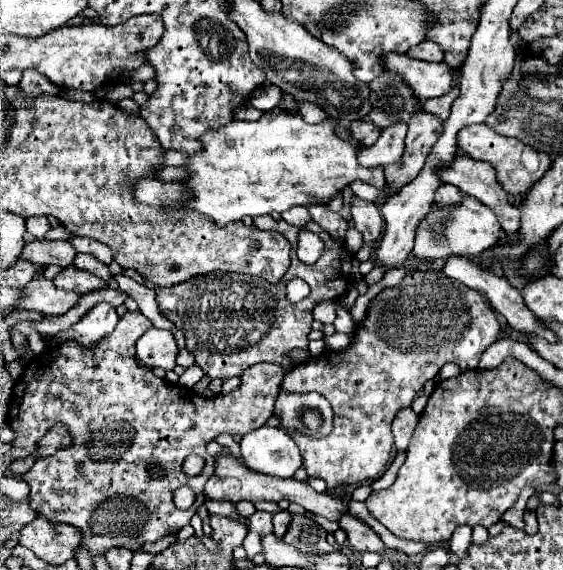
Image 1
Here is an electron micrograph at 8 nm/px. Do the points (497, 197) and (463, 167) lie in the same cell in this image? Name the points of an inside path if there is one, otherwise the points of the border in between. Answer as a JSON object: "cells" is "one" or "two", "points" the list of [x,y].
{"cells":"one","points":[[494,197]]}

